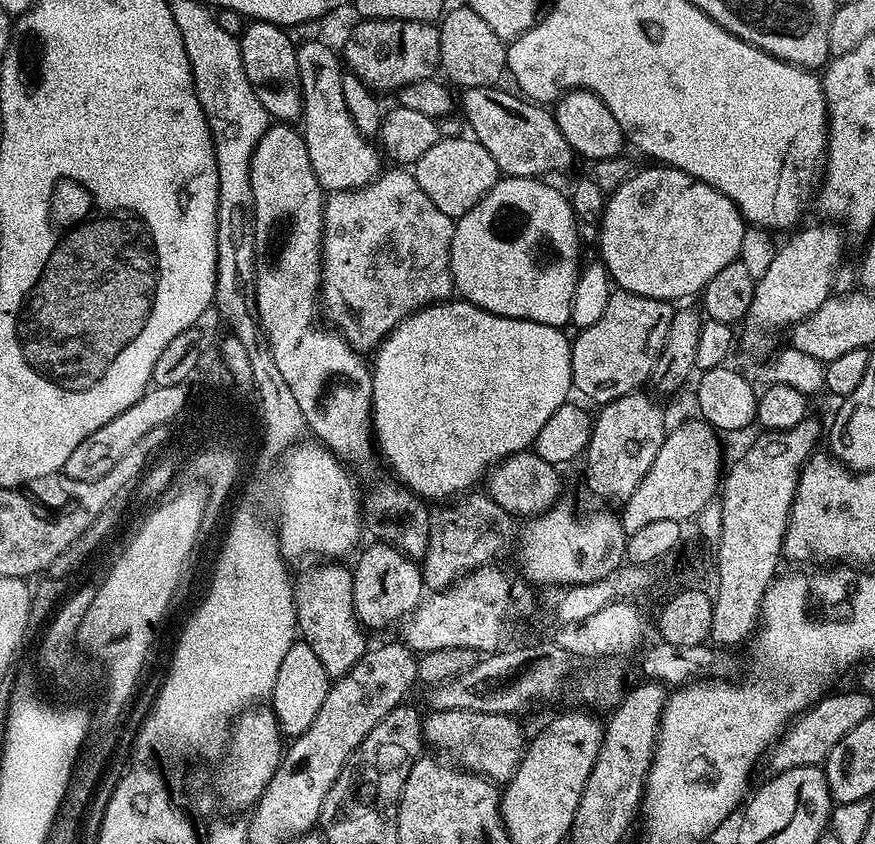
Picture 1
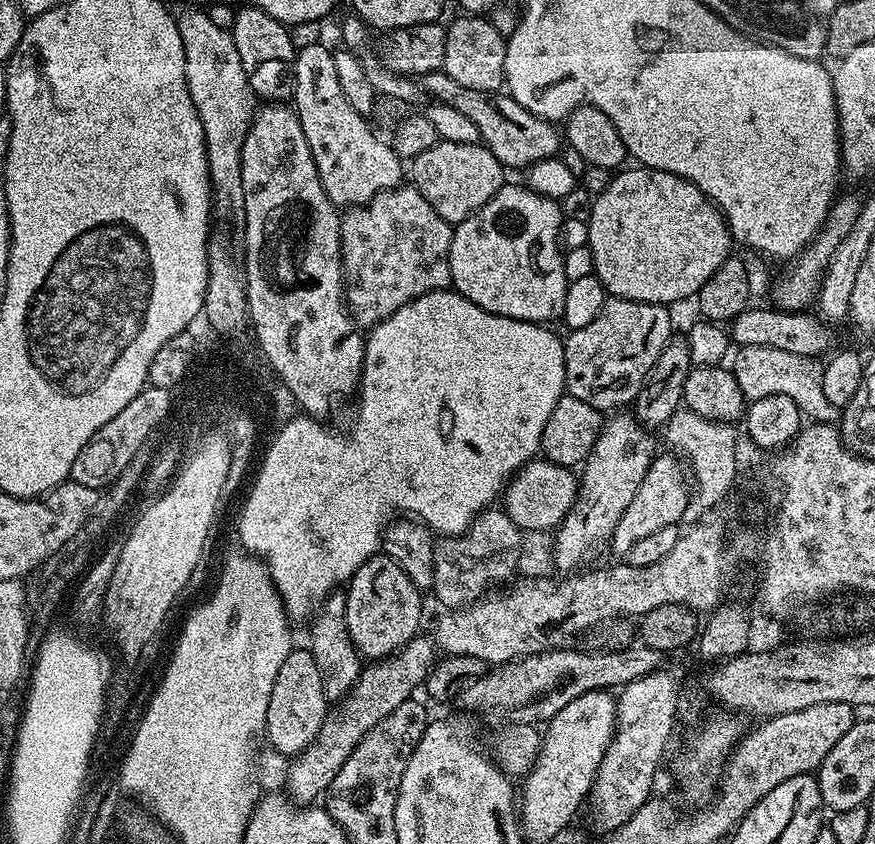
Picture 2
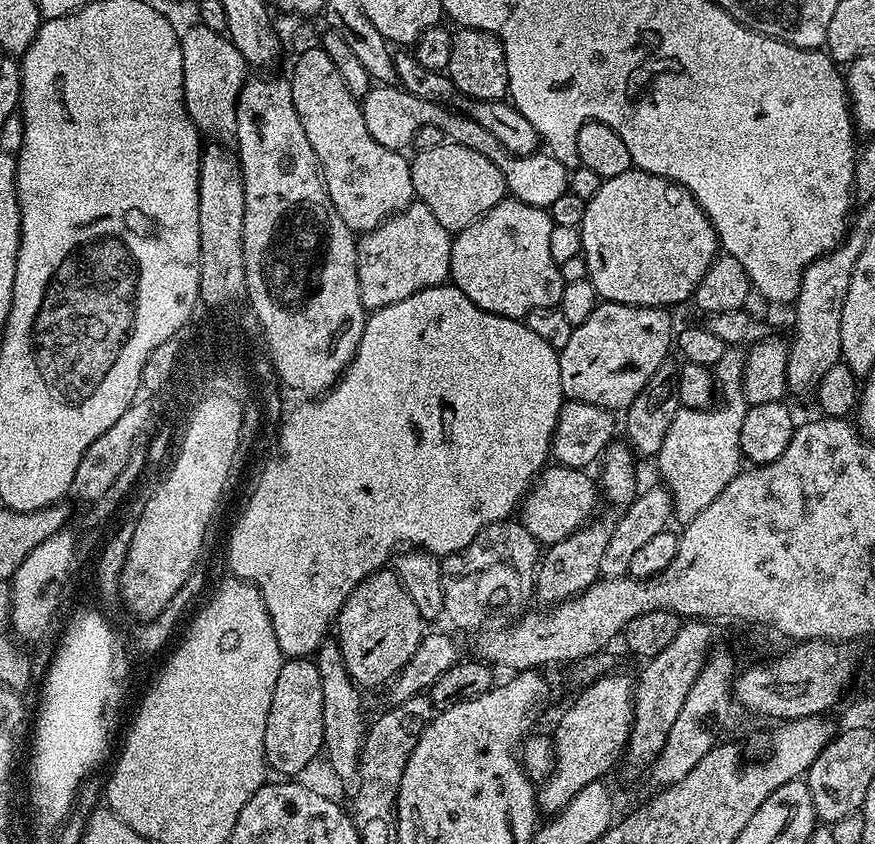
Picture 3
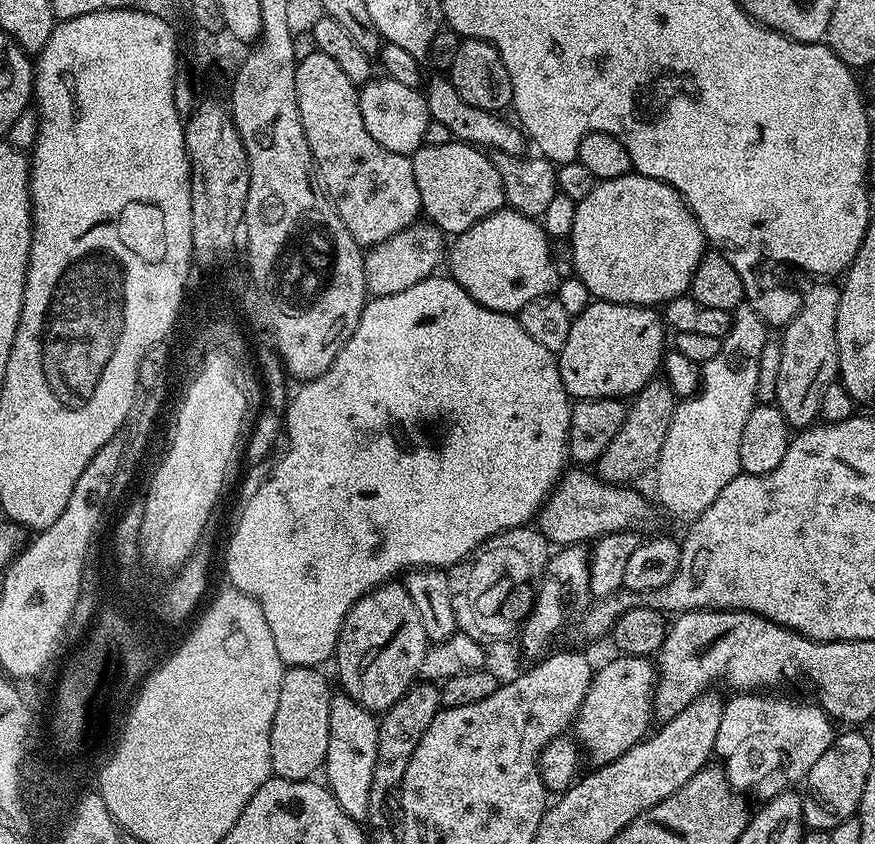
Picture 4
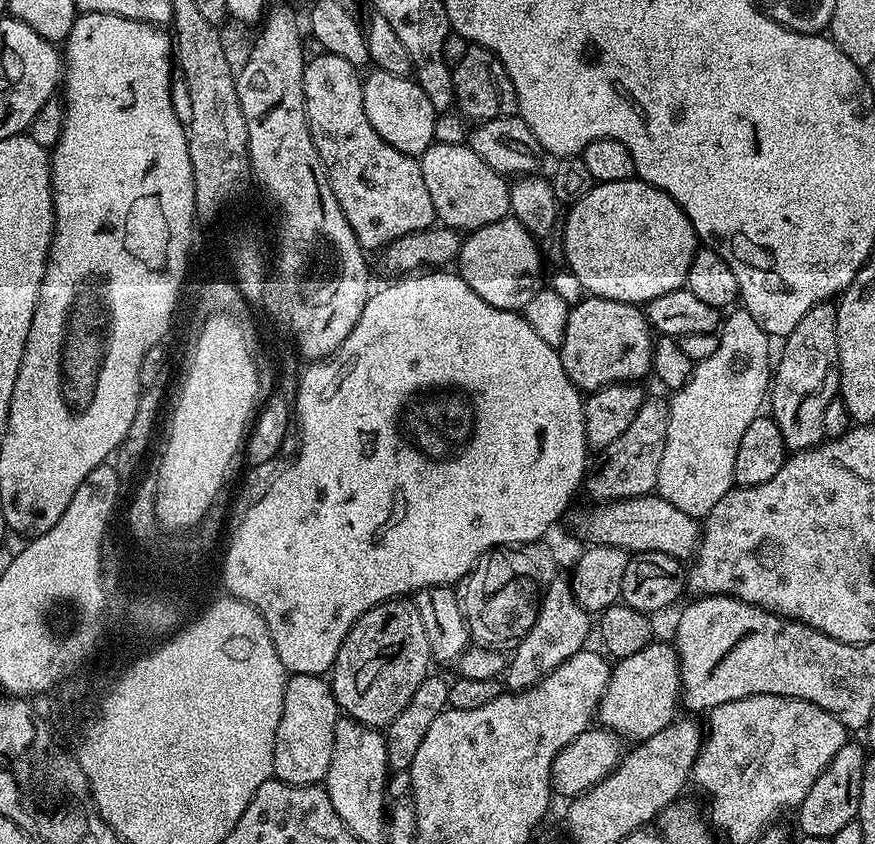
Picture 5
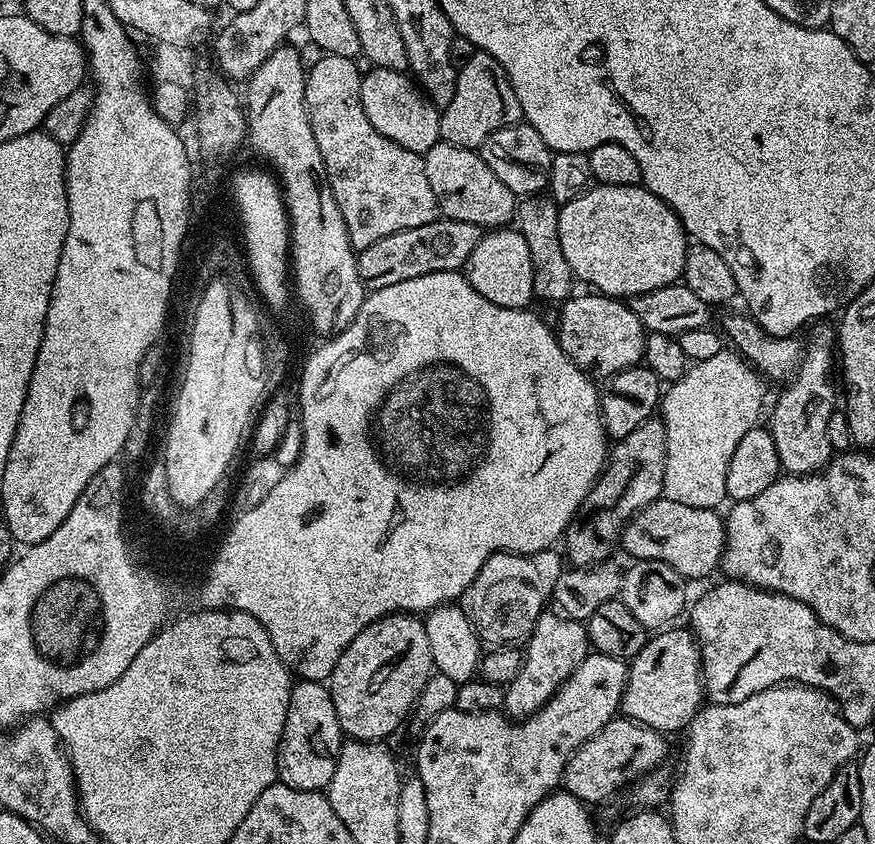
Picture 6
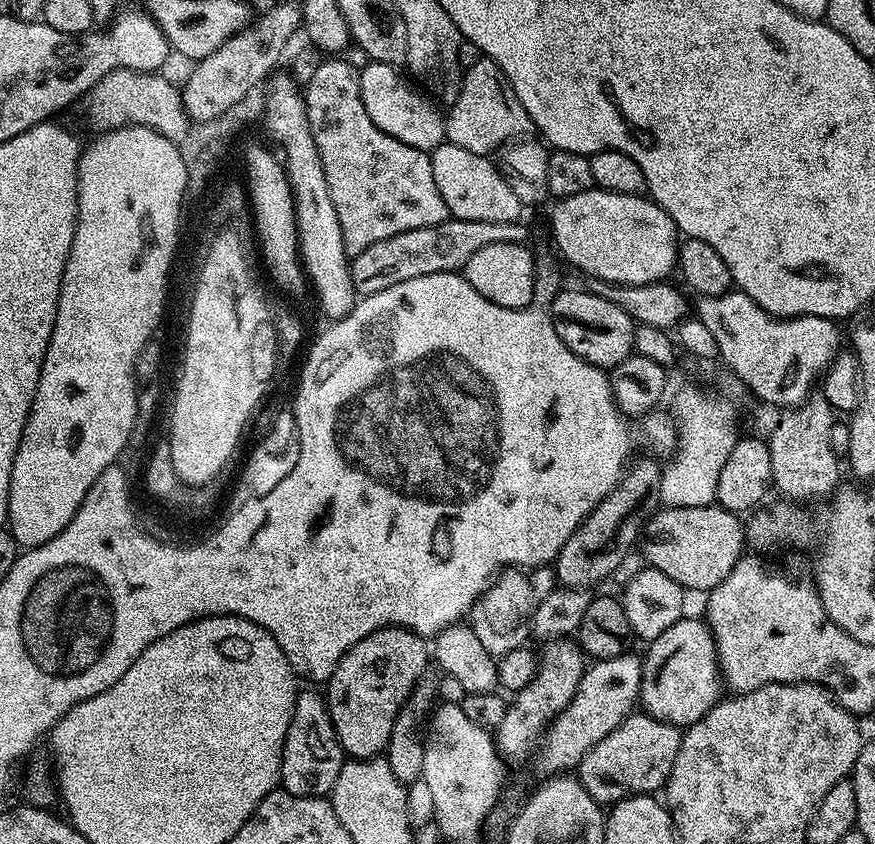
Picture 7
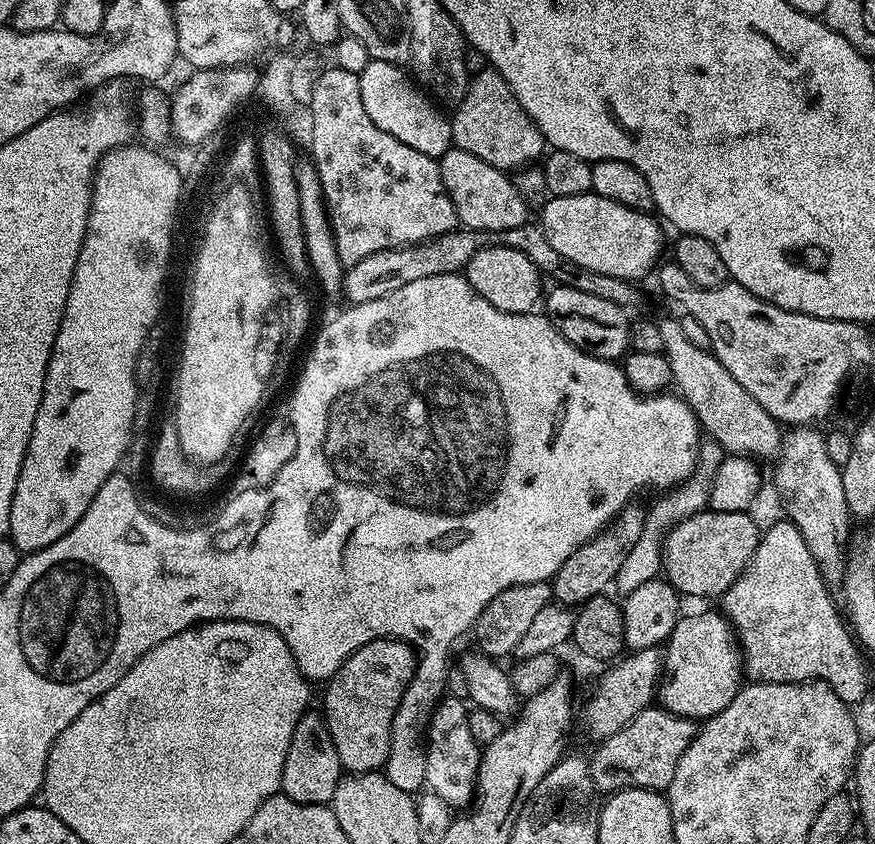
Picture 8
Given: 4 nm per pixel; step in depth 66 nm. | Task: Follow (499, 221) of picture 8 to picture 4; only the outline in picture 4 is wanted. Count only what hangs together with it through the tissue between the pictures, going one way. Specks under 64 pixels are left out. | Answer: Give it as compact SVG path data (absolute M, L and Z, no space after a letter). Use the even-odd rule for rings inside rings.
M463 142L444 145L425 143L411 153L410 159L414 166L414 182L418 182L423 215L441 232L465 232L470 230L470 226L482 222L482 218L505 207L503 180L492 164L491 155L485 154L479 147Z

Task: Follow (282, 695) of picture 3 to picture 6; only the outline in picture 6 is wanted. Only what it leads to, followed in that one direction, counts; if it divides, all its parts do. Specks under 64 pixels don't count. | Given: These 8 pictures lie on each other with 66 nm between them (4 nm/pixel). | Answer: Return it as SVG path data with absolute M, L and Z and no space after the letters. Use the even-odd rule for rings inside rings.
M297 679L292 686L290 710L286 710L286 726L276 755L279 783L294 790L324 792L334 778L341 743L342 733L331 691L319 680Z

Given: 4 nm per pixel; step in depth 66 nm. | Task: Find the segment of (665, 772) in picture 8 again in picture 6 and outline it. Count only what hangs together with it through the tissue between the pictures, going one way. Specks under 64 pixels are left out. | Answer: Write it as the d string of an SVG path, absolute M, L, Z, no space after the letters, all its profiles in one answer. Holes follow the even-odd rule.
M617 718L606 722L606 726L602 730L598 730L598 734L594 734L594 738L582 742L582 746L578 746L578 750L574 750L574 754L566 762L562 781L563 791L577 796L585 805L593 806L592 804L598 803L599 800L614 795L619 788L627 789L635 784L641 776L659 769L663 765L660 763L663 762L664 755L668 752L668 744L664 740L667 740L665 733L655 732L653 728L637 724L635 720Z

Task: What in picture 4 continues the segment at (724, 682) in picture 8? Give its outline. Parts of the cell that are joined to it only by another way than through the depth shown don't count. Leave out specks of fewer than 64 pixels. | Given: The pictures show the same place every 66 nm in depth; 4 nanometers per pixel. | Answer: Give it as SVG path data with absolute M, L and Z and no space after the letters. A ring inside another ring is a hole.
M620 654L615 658L617 660L595 669L592 684L574 721L575 739L592 751L591 763L596 766L614 762L614 758L626 754L626 750L649 735L654 724L652 694L656 690L657 665L646 656Z

